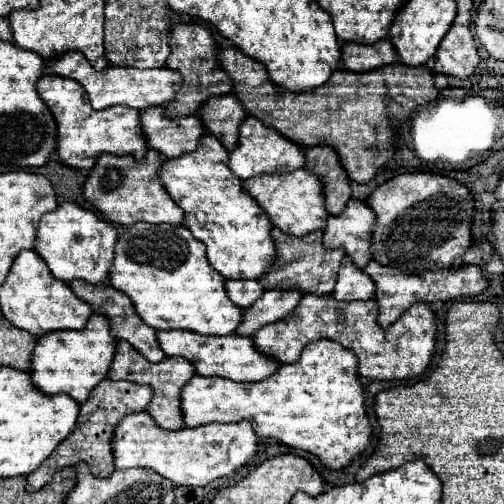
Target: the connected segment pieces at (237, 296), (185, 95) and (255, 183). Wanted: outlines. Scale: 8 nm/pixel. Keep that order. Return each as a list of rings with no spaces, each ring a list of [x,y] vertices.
[[[226,280],[226,294],[236,306],[248,308],[264,294],[264,290],[256,280]]]
[[[174,24],[170,28],[170,56],[166,60],[166,68],[182,74],[182,88],[178,90],[174,100],[164,106],[170,116],[192,116],[198,112],[202,102],[212,96],[230,94],[234,88],[228,74],[220,68],[218,48],[210,30],[200,24]]]
[[[294,170],[282,176],[254,176],[242,182],[242,190],[252,196],[258,206],[268,214],[270,222],[290,236],[306,236],[308,232],[322,230],[326,226],[326,210],[322,210],[322,190],[318,190],[318,178],[310,178],[306,170]]]

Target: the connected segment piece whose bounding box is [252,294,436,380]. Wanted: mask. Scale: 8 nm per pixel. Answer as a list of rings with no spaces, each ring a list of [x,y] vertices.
[[[306,294],[300,298],[298,306],[282,320],[266,324],[260,328],[252,340],[254,348],[264,356],[270,356],[278,364],[292,364],[298,360],[302,348],[308,342],[328,338],[342,344],[346,350],[354,352],[358,358],[358,376],[370,380],[406,380],[420,376],[436,344],[436,320],[428,304],[412,304],[394,324],[380,328],[376,322],[378,304],[374,300],[366,302],[338,302],[336,298],[314,298]]]

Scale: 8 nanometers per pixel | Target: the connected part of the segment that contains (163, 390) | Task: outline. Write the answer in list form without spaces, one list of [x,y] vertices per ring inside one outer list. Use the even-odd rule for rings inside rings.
[[[116,342],[116,354],[108,368],[110,380],[130,380],[136,384],[146,384],[154,390],[154,396],[146,408],[146,412],[154,418],[156,426],[162,430],[180,430],[182,428],[182,414],[180,414],[180,390],[188,382],[188,378],[194,376],[194,366],[190,366],[184,358],[164,358],[158,364],[146,362],[142,354],[134,352],[134,348],[128,342]]]

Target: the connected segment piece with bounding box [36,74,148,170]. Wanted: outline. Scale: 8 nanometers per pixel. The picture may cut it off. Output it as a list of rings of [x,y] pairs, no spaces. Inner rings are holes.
[[[44,74],[36,90],[42,102],[50,108],[56,128],[58,128],[58,158],[70,168],[86,168],[90,170],[98,158],[98,154],[108,152],[114,156],[132,156],[134,160],[142,160],[146,154],[146,140],[140,134],[140,112],[130,110],[126,106],[110,106],[104,110],[94,110],[90,102],[86,102],[86,92],[72,78],[58,78]]]

